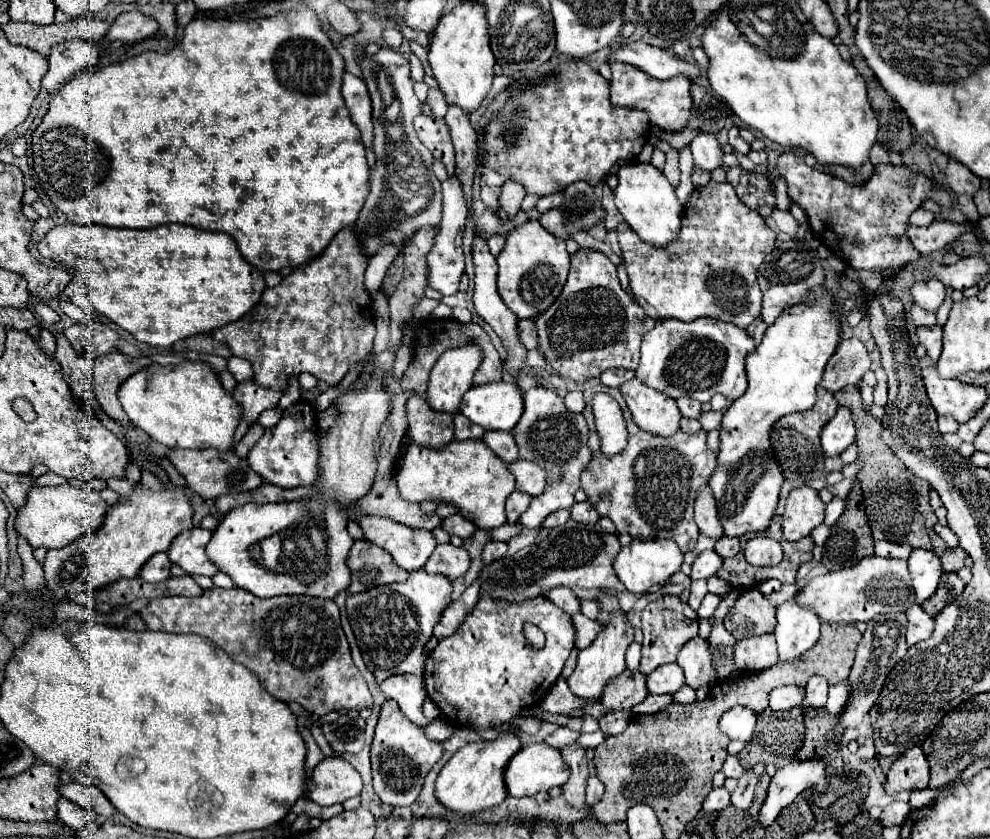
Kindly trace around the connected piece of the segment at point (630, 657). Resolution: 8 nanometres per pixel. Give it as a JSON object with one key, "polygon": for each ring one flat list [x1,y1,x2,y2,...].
{"polygon":[[631,642,631,646,627,648,627,668,637,670,639,662,641,662,641,644]]}

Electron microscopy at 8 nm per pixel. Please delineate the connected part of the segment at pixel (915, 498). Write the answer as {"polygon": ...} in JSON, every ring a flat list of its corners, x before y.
{"polygon":[[847,386,845,390,835,394,839,406,847,406,853,414,853,422,857,428,859,442,859,458,863,460,863,468,857,474,857,480,863,488,865,512,869,518,869,526,875,540,889,540,897,544,909,544,911,548,927,548,937,552,941,558,943,572,957,572,965,566,967,554,961,548,949,548,943,542,935,540,933,526,937,524,937,516,929,504,929,484,923,478,917,478,905,464,885,446,881,440,881,422,863,410,859,390,855,386]]}

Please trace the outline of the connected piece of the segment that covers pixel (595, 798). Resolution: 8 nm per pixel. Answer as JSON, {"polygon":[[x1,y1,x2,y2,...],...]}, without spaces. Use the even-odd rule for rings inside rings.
{"polygon":[[589,776,589,780,587,780,587,804,593,806,595,802,599,802,603,796,603,790,605,788,603,788,601,780,597,776]]}

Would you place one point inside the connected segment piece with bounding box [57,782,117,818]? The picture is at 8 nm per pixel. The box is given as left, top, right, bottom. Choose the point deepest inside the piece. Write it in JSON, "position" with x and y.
{"position":[90,797]}

